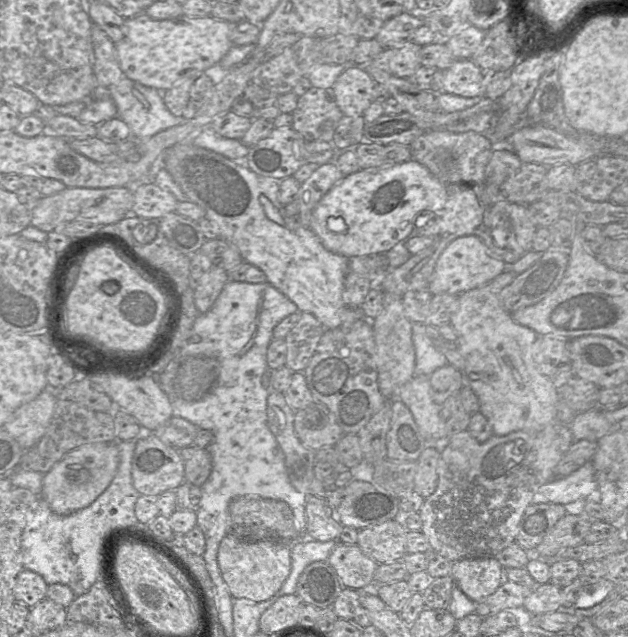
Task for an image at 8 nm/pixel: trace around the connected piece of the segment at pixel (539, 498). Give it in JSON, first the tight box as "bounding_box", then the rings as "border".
{"bounding_box":[531,461,597,505],"border":[[[588,461],[568,476],[552,478],[534,494],[531,504],[566,505],[596,497],[597,481],[593,461]]]}

